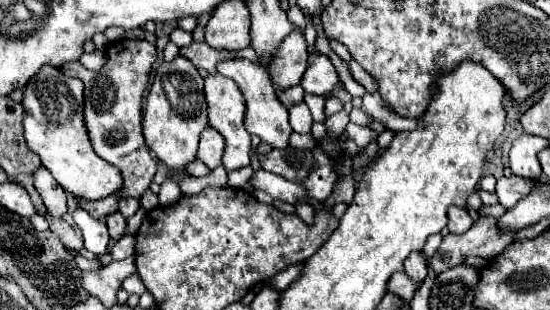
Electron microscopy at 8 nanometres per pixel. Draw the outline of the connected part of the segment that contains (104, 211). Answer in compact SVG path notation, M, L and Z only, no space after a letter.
M107 196L107 198L97 200L97 202L79 200L81 208L85 208L93 218L103 218L103 216L107 216L107 214L117 212L117 202L119 202L119 196Z

